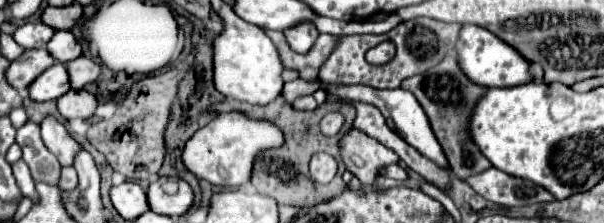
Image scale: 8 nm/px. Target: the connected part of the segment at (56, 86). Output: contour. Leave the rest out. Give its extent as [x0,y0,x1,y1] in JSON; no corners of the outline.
[29,62,69,102]

